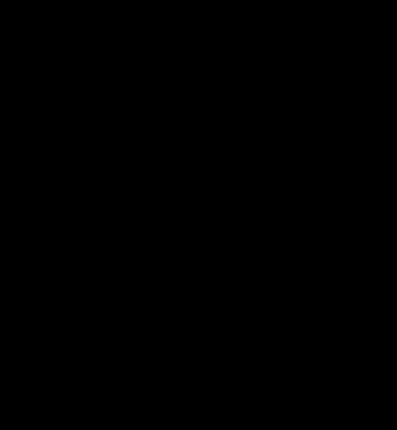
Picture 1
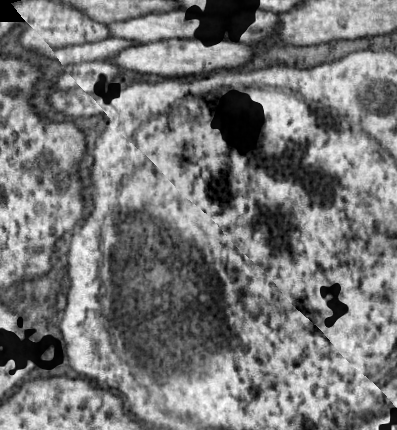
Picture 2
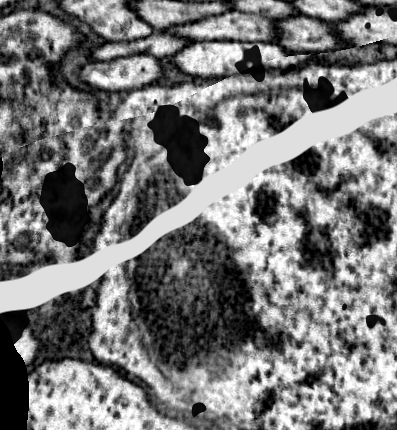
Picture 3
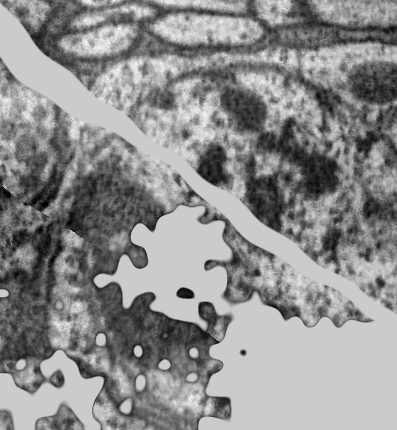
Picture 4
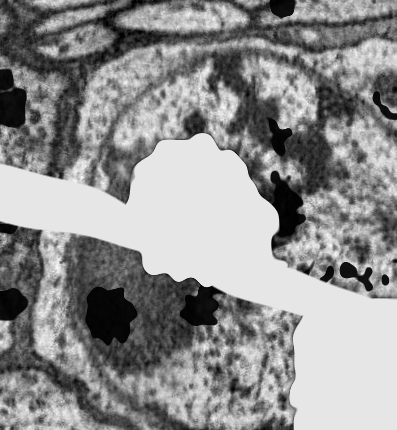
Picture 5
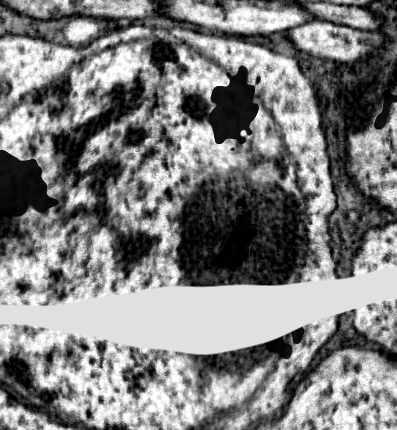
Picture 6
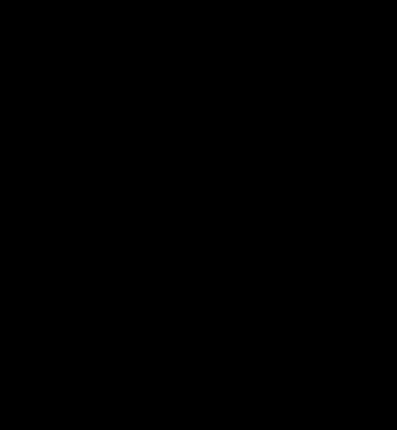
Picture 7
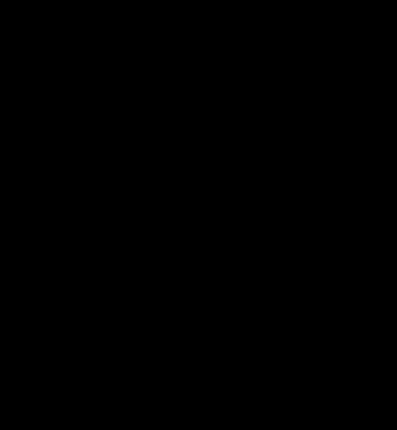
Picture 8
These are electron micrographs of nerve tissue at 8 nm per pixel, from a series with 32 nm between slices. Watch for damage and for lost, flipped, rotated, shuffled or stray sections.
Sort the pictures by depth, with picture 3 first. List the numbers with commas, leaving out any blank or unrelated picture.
3, 4, 2, 5, 6

